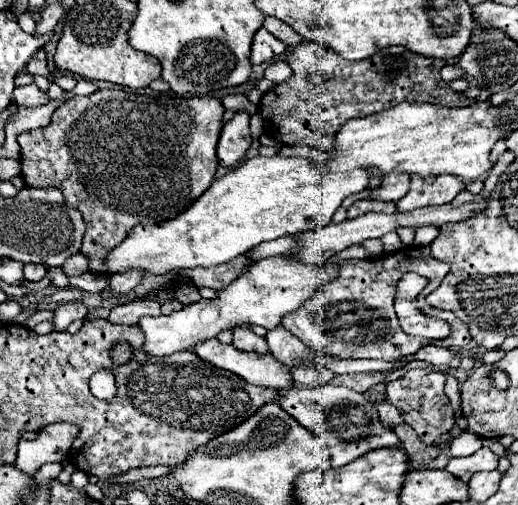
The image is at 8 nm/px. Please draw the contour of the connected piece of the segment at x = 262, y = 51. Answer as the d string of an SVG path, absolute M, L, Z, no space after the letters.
M264 27L256 31L254 35L254 41L252 41L252 55L250 55L250 61L254 65L260 65L268 59L274 59L274 57L280 57L282 53L286 51L286 45L276 39L274 35L270 35Z

